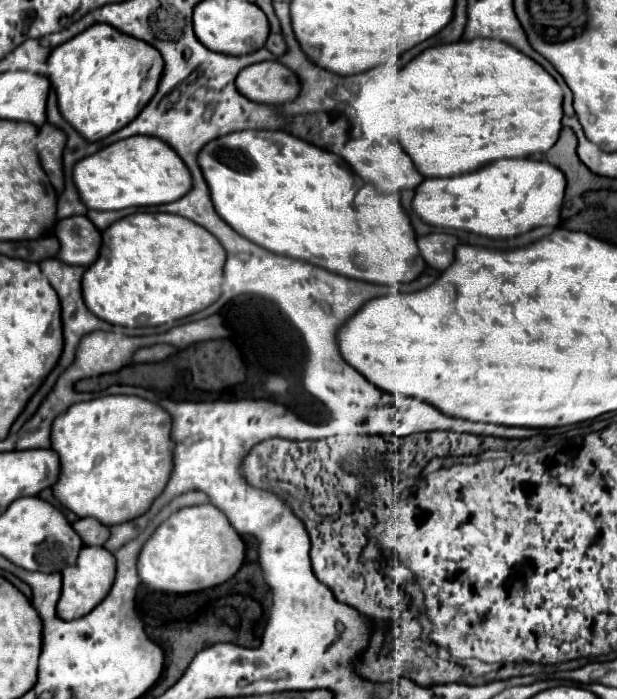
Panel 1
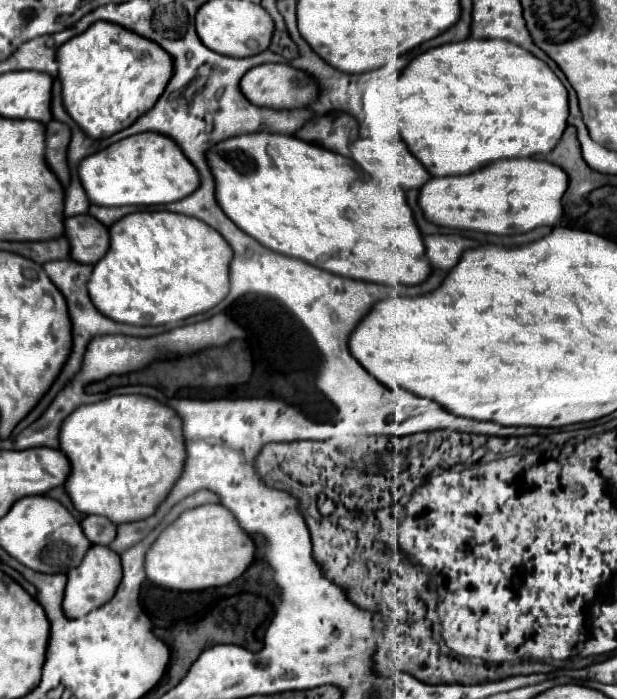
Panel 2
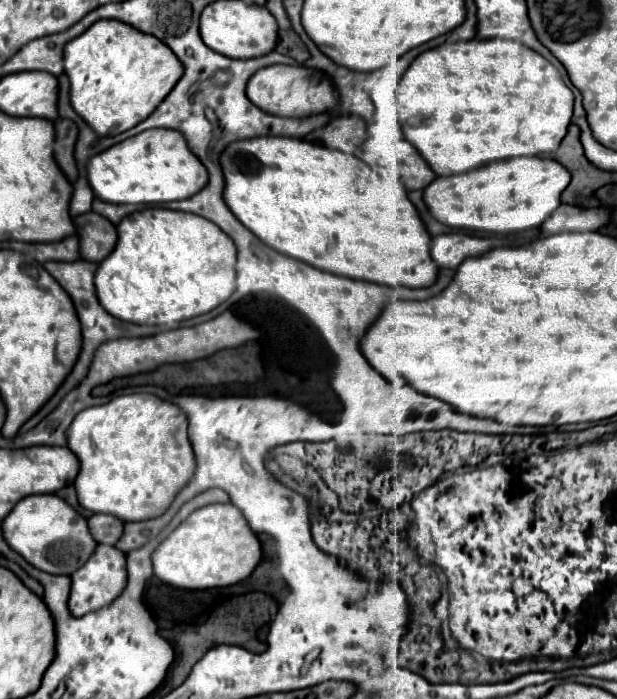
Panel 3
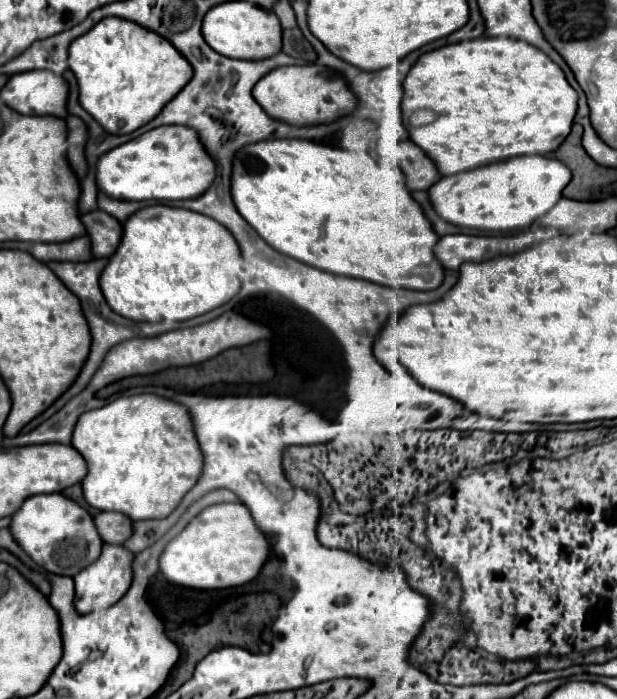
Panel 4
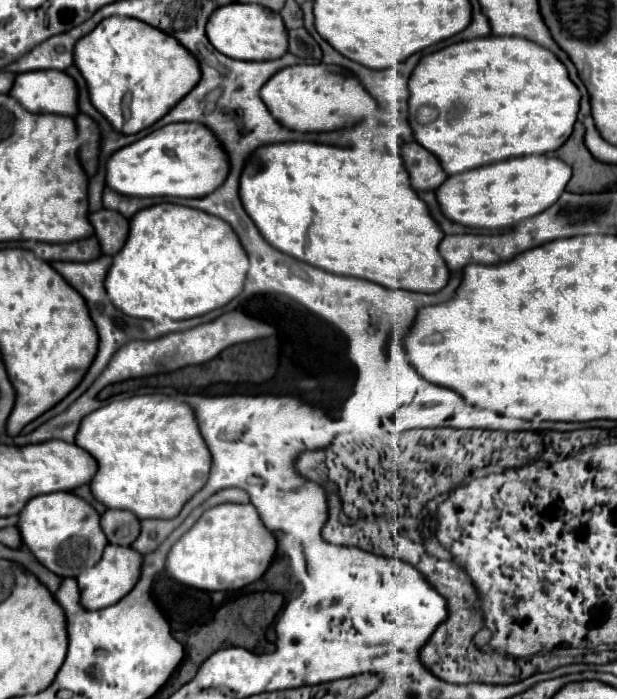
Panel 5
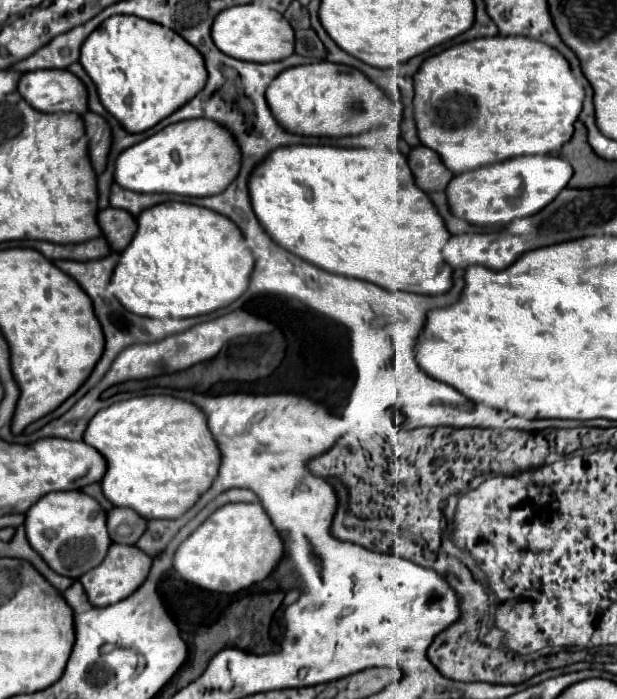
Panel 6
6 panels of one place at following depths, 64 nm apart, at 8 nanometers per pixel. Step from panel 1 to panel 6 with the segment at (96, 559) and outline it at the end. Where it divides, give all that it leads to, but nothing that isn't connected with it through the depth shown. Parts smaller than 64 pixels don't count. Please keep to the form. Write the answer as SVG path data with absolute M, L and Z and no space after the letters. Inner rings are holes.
M112 544L106 558L102 560L102 564L98 568L92 568L84 576L80 576L80 584L84 586L88 602L92 606L110 606L110 604L120 602L122 598L130 596L130 592L136 590L144 582L144 578L148 576L150 564L152 564L152 558L144 552L140 552L140 548Z

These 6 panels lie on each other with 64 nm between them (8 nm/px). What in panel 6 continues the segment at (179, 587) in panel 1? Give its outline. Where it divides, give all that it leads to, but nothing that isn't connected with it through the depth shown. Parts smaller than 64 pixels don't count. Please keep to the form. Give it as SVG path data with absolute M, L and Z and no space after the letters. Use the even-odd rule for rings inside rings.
M226 504L212 512L174 552L172 568L190 584L212 592L238 592L264 580L282 558L282 540L258 504Z

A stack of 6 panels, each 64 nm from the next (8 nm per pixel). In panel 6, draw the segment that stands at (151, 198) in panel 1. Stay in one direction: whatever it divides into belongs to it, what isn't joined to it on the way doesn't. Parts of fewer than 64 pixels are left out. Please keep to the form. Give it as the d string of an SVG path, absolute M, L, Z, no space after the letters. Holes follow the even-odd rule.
M184 120L162 128L150 138L126 148L114 162L114 182L126 190L138 194L178 194L178 196L214 196L222 192L240 170L240 152L236 152L236 144L232 144L232 136L224 132L212 120Z

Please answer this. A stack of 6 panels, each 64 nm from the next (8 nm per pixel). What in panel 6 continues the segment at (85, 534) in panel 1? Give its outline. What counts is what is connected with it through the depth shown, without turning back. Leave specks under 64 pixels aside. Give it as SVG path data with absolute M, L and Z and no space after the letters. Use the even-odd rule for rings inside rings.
M112 508L108 512L106 524L112 542L118 544L136 544L146 528L146 520L128 508Z

